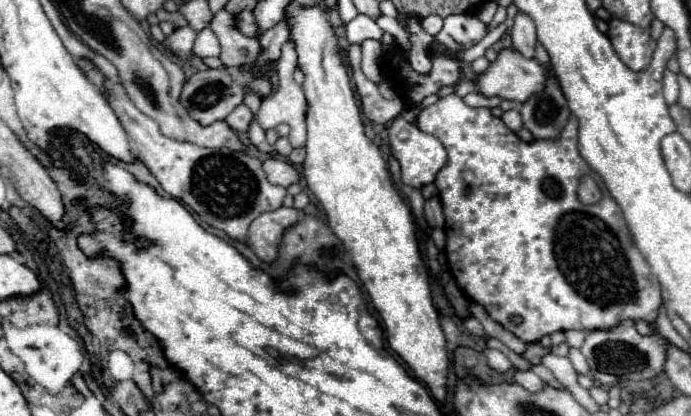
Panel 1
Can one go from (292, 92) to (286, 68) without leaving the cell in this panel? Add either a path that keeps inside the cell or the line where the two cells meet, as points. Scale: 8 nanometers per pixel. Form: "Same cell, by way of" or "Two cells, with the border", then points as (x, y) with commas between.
Same cell, by way of (285, 81)

